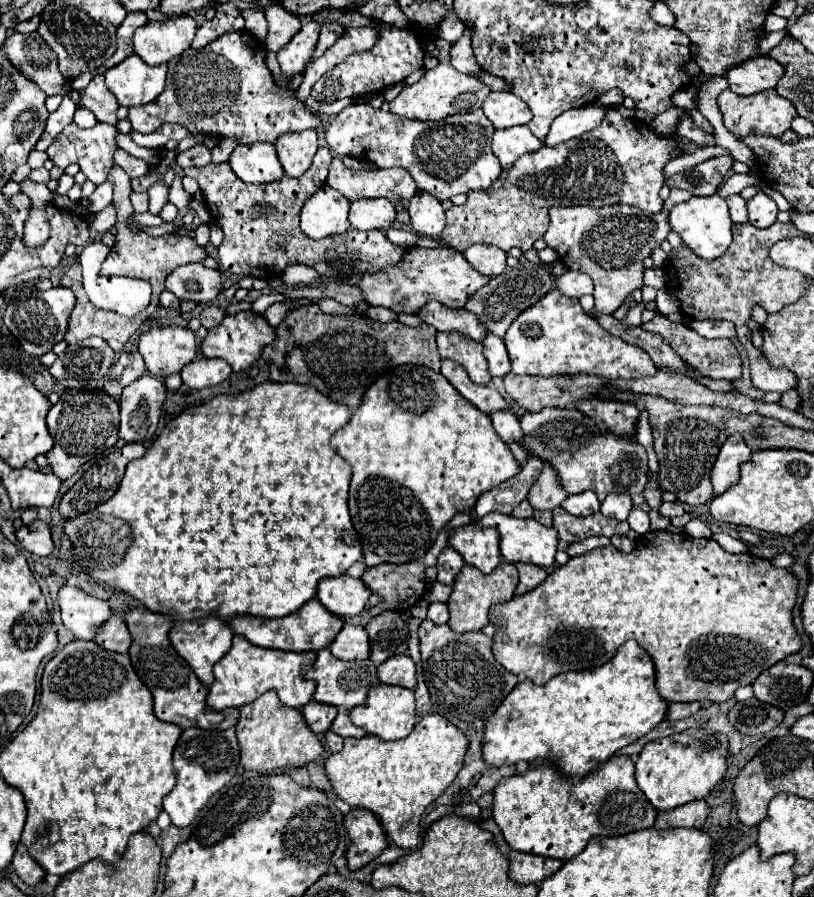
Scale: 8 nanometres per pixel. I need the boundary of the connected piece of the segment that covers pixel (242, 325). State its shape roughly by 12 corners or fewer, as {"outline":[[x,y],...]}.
{"outline":[[254,311],[226,315],[200,345],[234,371],[250,367],[276,331]]}

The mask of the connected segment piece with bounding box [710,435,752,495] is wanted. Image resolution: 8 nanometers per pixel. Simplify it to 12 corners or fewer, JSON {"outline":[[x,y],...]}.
{"outline":[[740,435],[724,441],[710,473],[716,495],[740,481],[752,455]]}

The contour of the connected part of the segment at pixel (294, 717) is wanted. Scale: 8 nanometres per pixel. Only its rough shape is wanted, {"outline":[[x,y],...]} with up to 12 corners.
{"outline":[[268,691],[240,709],[240,765],[262,775],[324,753]]}

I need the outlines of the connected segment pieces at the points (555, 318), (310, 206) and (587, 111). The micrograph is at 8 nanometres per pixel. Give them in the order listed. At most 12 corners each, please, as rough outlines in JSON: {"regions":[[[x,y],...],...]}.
{"regions":[[[558,289],[504,335],[516,375],[656,373]],[[320,187],[300,211],[300,229],[324,239],[350,229],[350,201]],[[584,105],[558,115],[544,139],[554,147],[592,131],[604,107]]]}

